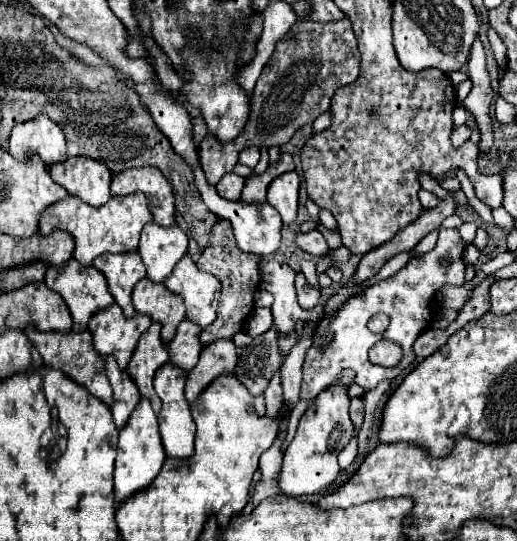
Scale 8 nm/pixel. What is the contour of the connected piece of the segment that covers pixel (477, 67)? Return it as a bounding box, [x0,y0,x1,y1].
[459,39,493,153]

